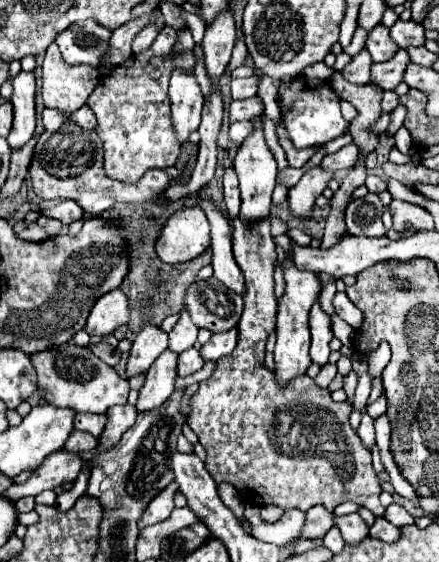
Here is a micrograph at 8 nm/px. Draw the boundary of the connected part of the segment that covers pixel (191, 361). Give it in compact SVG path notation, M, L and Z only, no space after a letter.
M195 347L179 353L177 357L177 375L187 377L203 367L203 359L199 359L199 351Z

